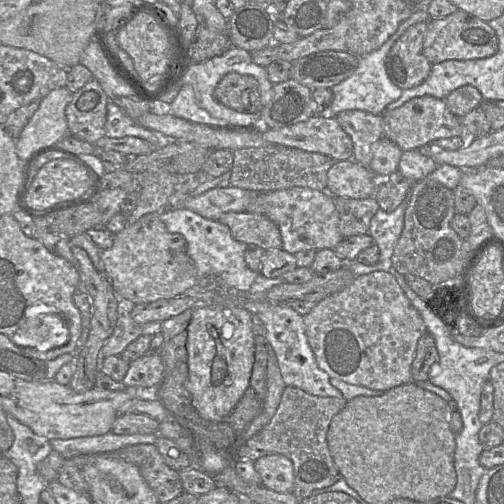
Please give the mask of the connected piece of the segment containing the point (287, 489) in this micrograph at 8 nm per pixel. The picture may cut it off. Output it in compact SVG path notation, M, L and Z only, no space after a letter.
M278 453L268 454L254 461L254 467L266 488L279 493L292 493L294 469L289 458Z

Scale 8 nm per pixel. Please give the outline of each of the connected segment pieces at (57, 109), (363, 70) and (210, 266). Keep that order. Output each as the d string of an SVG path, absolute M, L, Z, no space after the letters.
M61 87L41 99L38 109L15 139L16 154L22 162L35 150L55 146L70 135L65 110L72 95L66 87Z
M416 9L413 14L399 26L393 34L380 48L373 52L361 56L358 67L354 73L331 87L333 100L320 115L325 118L335 118L339 113L346 110L361 110L375 115L381 115L386 106L400 98L402 89L397 87L389 79L385 69L385 58L397 39L412 25L419 22L429 21L429 15L426 9Z
M184 207L166 208L162 211L154 212L154 213L159 213L160 219L164 222L164 224L165 224L165 226L166 226L166 228L169 232L181 234L186 239L187 252L190 255L190 257L194 260L194 262L196 264L196 268L197 268L197 284L193 288L190 288L189 290L186 290L187 294L189 294L190 292L207 292L207 291L215 291L215 290L228 291L228 292L248 291L248 293L244 293L244 294L255 294L255 293L263 293L263 292L269 290L270 288L272 288L275 285L285 283L285 282L283 282L282 277L267 278L264 275L262 275L261 273L256 273L253 270L251 270L247 266L247 264L245 262L245 257L244 257L245 249L247 248L248 244L235 240L232 237L232 234L231 234L230 229L228 228L228 226L221 223L220 221L215 221L215 220L210 220L210 219L207 219L207 218L204 218L204 217L200 216L199 214L197 214L197 213L195 213L195 212L189 210L189 209L186 209Z

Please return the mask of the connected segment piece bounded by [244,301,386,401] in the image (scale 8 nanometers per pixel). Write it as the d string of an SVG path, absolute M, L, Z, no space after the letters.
M245 301L244 307L257 316L265 327L265 336L277 357L280 372L286 386L294 386L320 397L344 397L346 401L356 396L377 396L386 391L373 390L364 386L346 383L330 377L322 370L309 345L303 316L291 307L267 301Z

